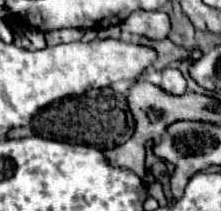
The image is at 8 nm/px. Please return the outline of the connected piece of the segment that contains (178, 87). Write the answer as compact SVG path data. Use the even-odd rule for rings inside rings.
M164 69L158 87L164 89L166 93L172 93L172 95L184 95L186 93L186 81L178 69Z

